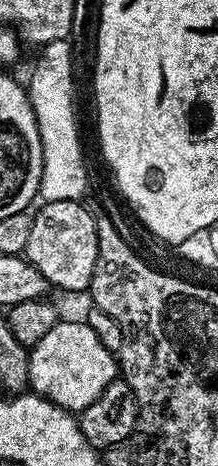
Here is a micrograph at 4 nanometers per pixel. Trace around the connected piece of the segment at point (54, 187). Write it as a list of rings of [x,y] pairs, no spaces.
[[[58,39],[57,41],[49,41],[42,44],[39,60],[35,63],[35,68],[31,71],[31,80],[26,80],[25,86],[27,96],[33,107],[33,113],[37,117],[37,129],[41,137],[41,149],[43,150],[43,172],[39,178],[39,194],[38,198],[43,201],[73,201],[74,199],[82,200],[83,194],[87,191],[87,163],[83,160],[83,143],[79,140],[79,123],[75,120],[75,63],[71,60],[71,47],[67,39]]]

